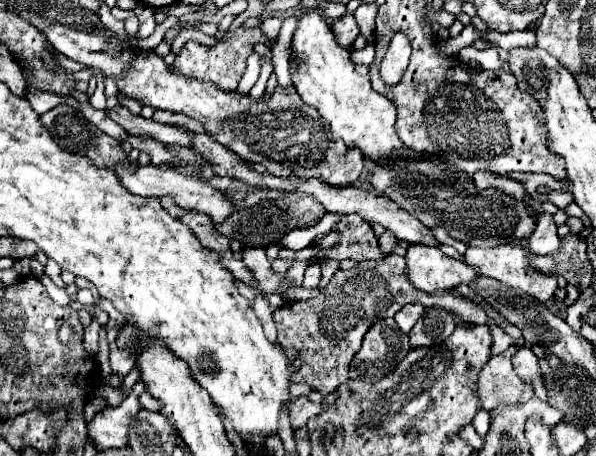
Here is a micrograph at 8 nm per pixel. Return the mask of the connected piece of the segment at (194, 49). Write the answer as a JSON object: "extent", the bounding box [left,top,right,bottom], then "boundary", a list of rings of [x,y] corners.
{"extent":[172,28,272,90],"boundary":[[[236,28],[228,40],[222,40],[214,46],[202,46],[202,44],[196,44],[196,42],[186,42],[182,46],[182,50],[178,52],[174,64],[172,64],[172,70],[184,74],[184,76],[194,76],[194,78],[200,78],[200,80],[210,80],[214,82],[216,86],[220,86],[222,90],[232,90],[238,86],[244,70],[246,70],[246,58],[250,52],[254,52],[254,44],[260,42],[260,44],[266,44],[268,48],[272,48],[272,42],[266,42],[266,38],[262,36],[260,28]]]}

